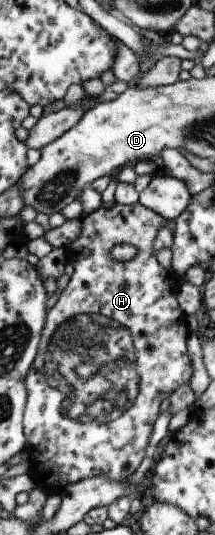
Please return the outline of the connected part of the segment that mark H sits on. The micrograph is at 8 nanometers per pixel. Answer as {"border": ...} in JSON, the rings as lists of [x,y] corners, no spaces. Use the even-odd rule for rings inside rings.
{"border":[[[116,203],[111,208],[105,207],[93,211],[91,215],[82,216],[83,231],[81,237],[71,241],[73,253],[72,265],[74,271],[70,276],[67,286],[61,292],[57,303],[50,309],[47,323],[39,346],[38,356],[34,367],[31,368],[30,375],[27,376],[26,386],[28,391],[28,401],[24,417],[24,429],[26,430],[28,441],[27,455],[35,471],[36,476],[47,491],[61,493],[69,485],[75,485],[83,479],[91,477],[107,476],[113,481],[127,481],[131,475],[137,471],[141,461],[148,456],[151,449],[151,435],[154,432],[155,422],[161,413],[161,403],[173,395],[175,389],[179,389],[183,383],[188,383],[193,375],[193,363],[189,357],[189,323],[187,314],[181,309],[178,297],[182,289],[182,281],[178,273],[173,269],[165,269],[153,251],[153,243],[157,239],[157,233],[168,225],[167,219],[155,213],[152,209],[147,209],[145,205],[136,203],[135,205],[125,205]],[[117,243],[133,244],[137,249],[136,255],[128,261],[116,261],[111,257],[111,249]]]}

